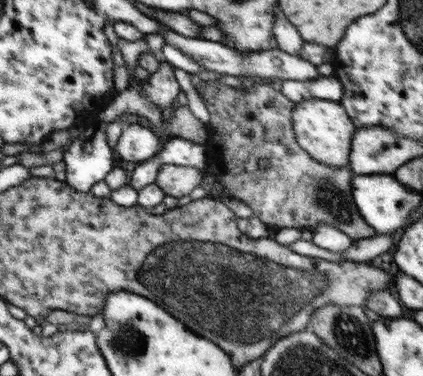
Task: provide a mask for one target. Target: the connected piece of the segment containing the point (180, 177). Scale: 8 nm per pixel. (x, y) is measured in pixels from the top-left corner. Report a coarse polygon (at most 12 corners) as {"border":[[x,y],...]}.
{"border":[[164,164],[155,184],[166,196],[190,195],[203,171]]}

